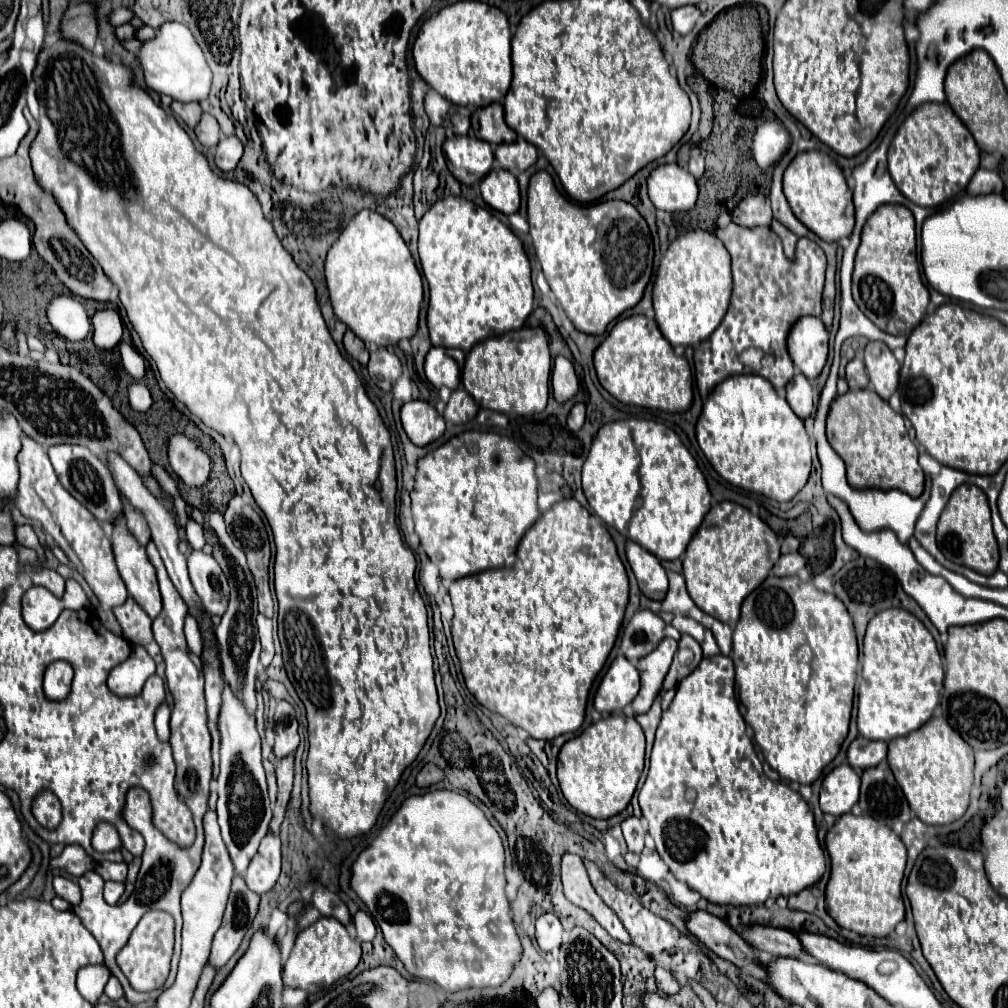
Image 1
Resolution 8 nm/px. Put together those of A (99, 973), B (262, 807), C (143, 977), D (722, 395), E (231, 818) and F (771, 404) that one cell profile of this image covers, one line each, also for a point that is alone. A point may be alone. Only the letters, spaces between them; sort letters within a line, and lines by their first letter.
A
B E
C
D F

